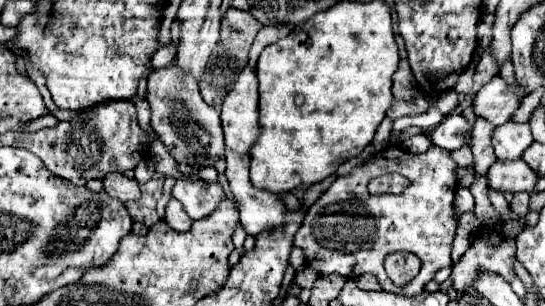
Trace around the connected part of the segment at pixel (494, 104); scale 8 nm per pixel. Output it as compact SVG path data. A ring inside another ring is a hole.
M494 76L488 84L484 84L472 100L472 110L476 116L488 120L492 126L506 124L512 116L512 112L520 106L522 98L526 96L524 88L518 86L520 94L510 92L510 86L504 82L504 78Z

